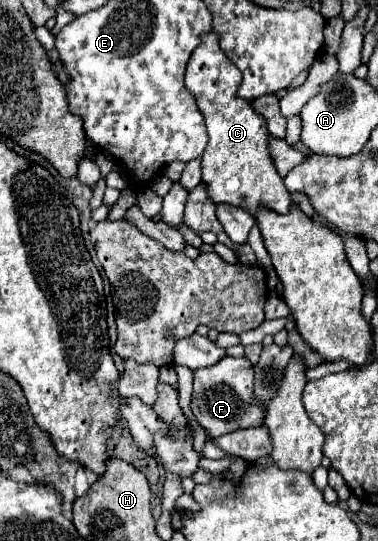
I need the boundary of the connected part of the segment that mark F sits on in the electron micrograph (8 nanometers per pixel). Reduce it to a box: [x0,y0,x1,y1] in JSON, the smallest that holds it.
[192,356,264,438]

